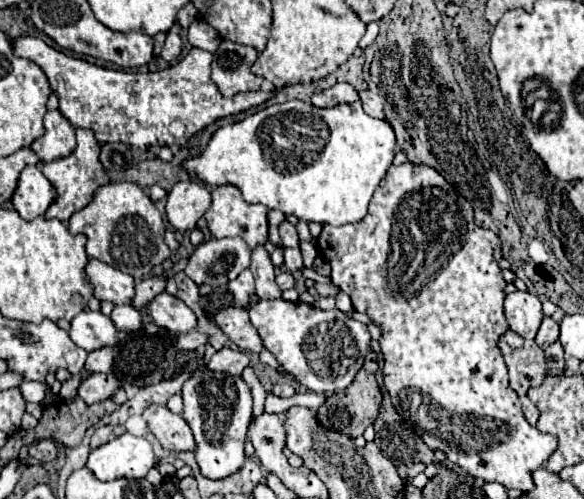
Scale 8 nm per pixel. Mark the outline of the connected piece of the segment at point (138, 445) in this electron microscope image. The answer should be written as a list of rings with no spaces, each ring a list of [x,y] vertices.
[[[123,433],[113,441],[99,445],[89,453],[87,469],[95,473],[101,481],[111,481],[119,477],[141,479],[153,469],[155,455],[145,437],[135,437]]]

